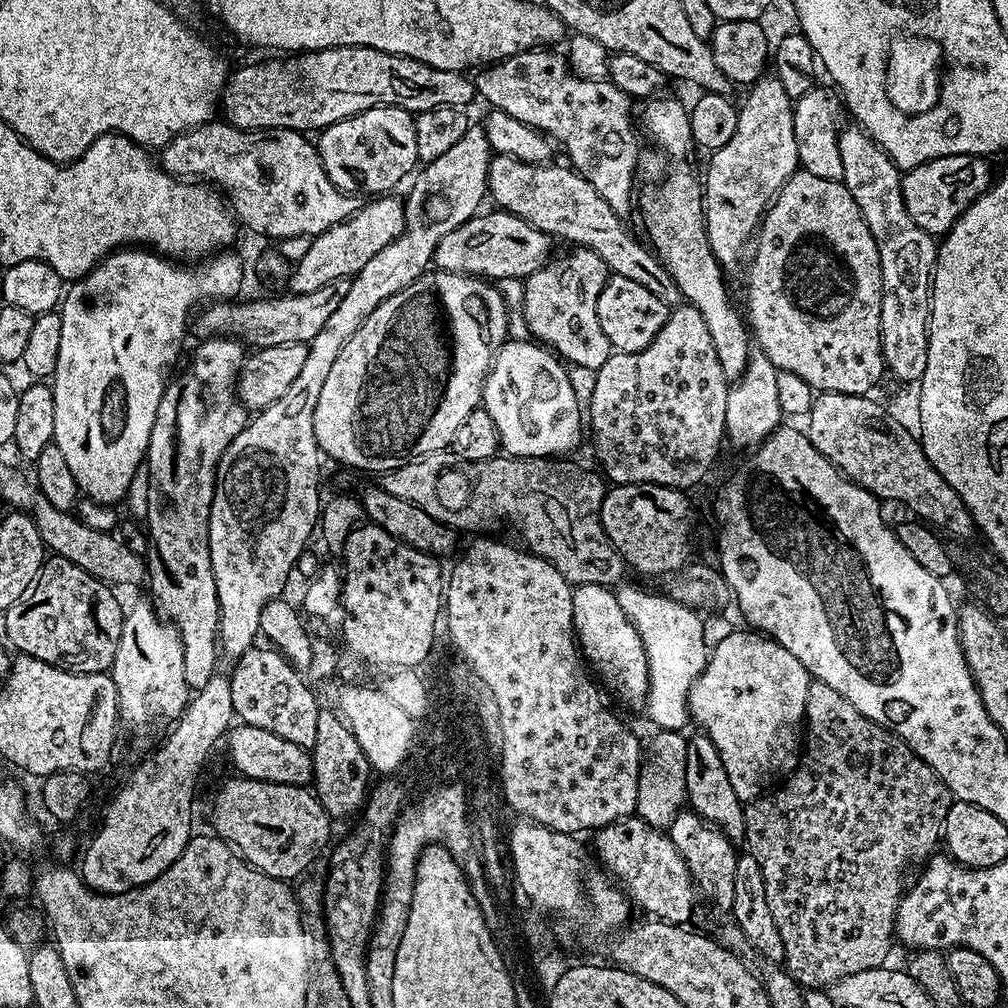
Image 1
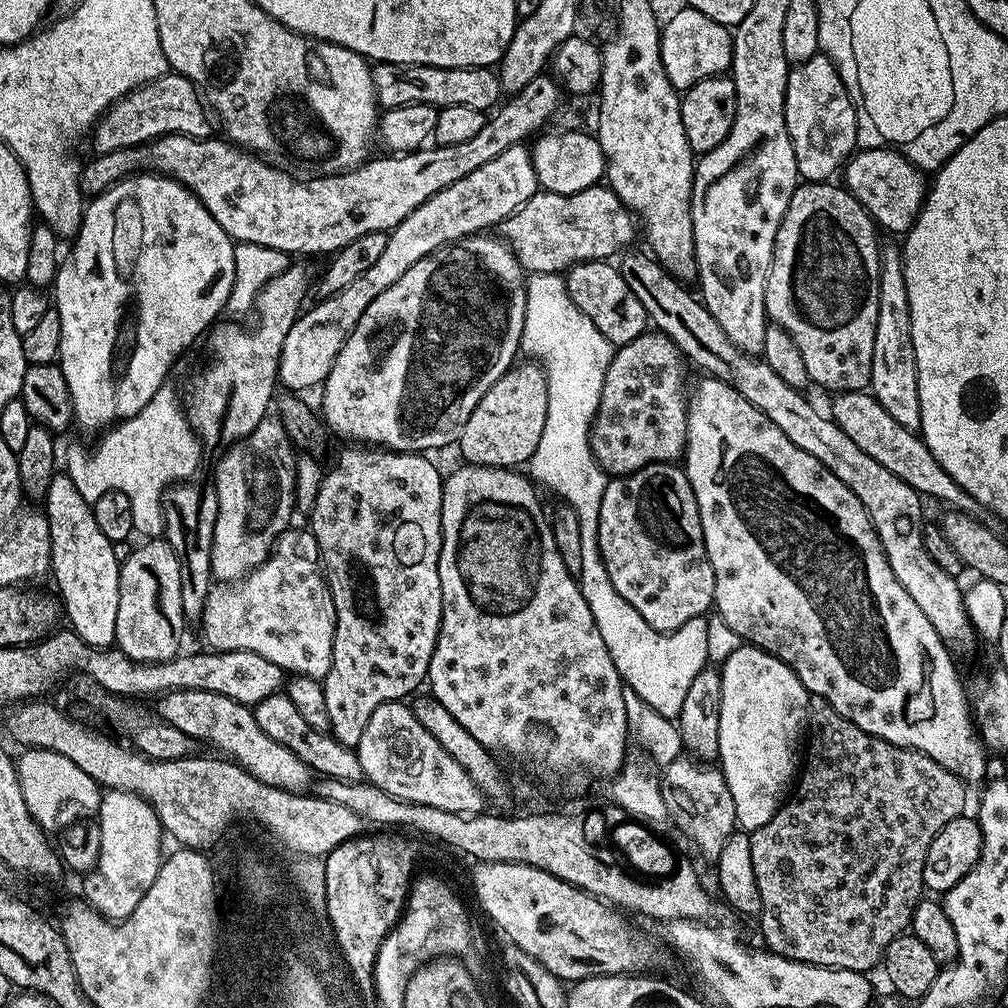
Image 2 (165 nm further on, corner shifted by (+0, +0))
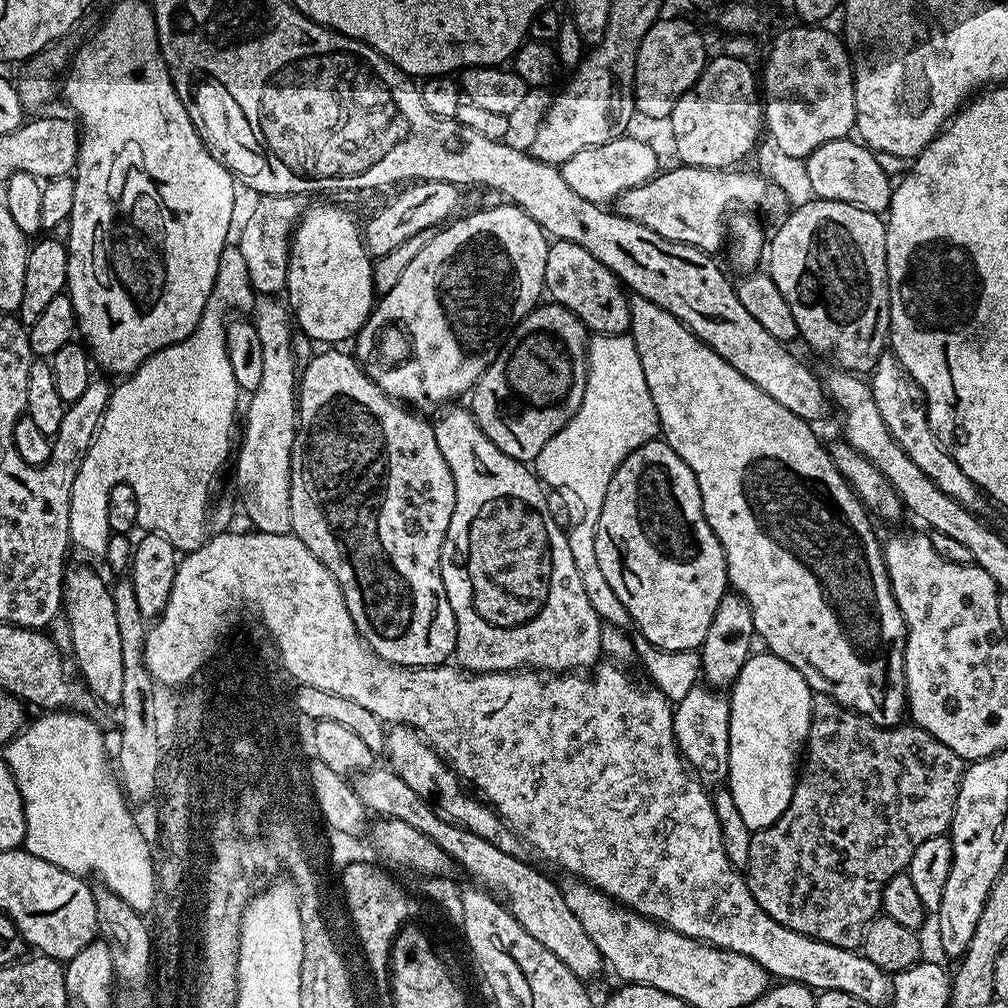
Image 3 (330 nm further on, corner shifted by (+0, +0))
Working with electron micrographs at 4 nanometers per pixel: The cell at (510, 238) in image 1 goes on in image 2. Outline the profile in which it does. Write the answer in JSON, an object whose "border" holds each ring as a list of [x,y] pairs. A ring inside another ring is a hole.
{"border":[[[603,183],[595,184],[593,188],[582,190],[578,194],[554,194],[537,190],[510,218],[506,218],[498,226],[503,239],[509,248],[516,253],[520,264],[523,265],[525,273],[533,272],[559,272],[572,267],[573,264],[585,264],[588,260],[608,260],[617,254],[623,253],[629,247],[628,244],[638,236],[638,220],[627,205],[621,202],[618,194]]]}

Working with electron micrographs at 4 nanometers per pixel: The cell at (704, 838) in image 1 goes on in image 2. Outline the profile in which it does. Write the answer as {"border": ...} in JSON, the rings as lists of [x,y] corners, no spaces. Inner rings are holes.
{"border":[[[682,754],[674,758],[674,762],[663,767],[660,789],[671,823],[676,823],[696,843],[697,850],[708,859],[708,862],[716,861],[722,854],[722,846],[726,846],[726,838],[730,838],[730,834],[738,828],[734,797],[730,794],[730,786],[726,786],[724,773],[715,763],[697,760],[691,755]]]}

